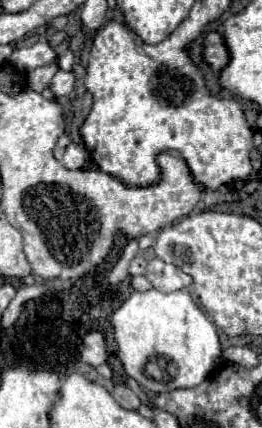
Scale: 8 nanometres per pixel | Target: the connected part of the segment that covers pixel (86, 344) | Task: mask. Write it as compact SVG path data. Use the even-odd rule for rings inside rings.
M89 332L83 338L81 348L81 360L91 366L99 366L107 362L107 350L105 350L105 338L101 332Z

